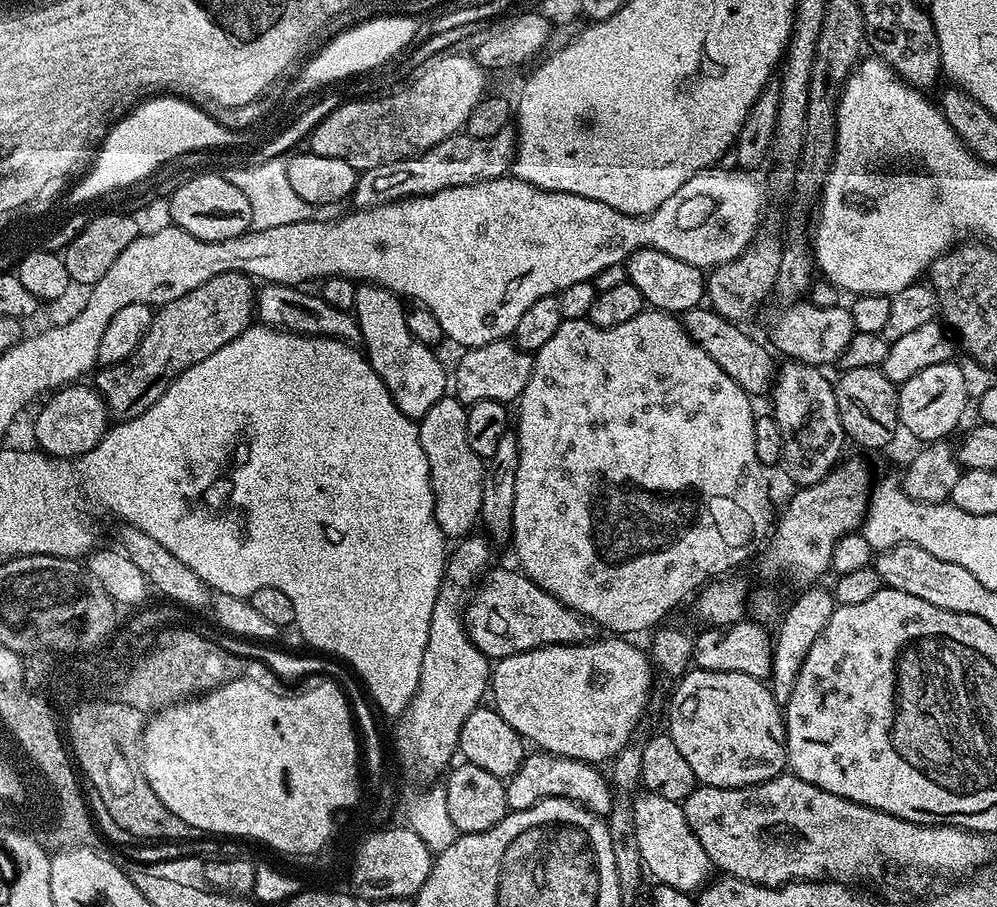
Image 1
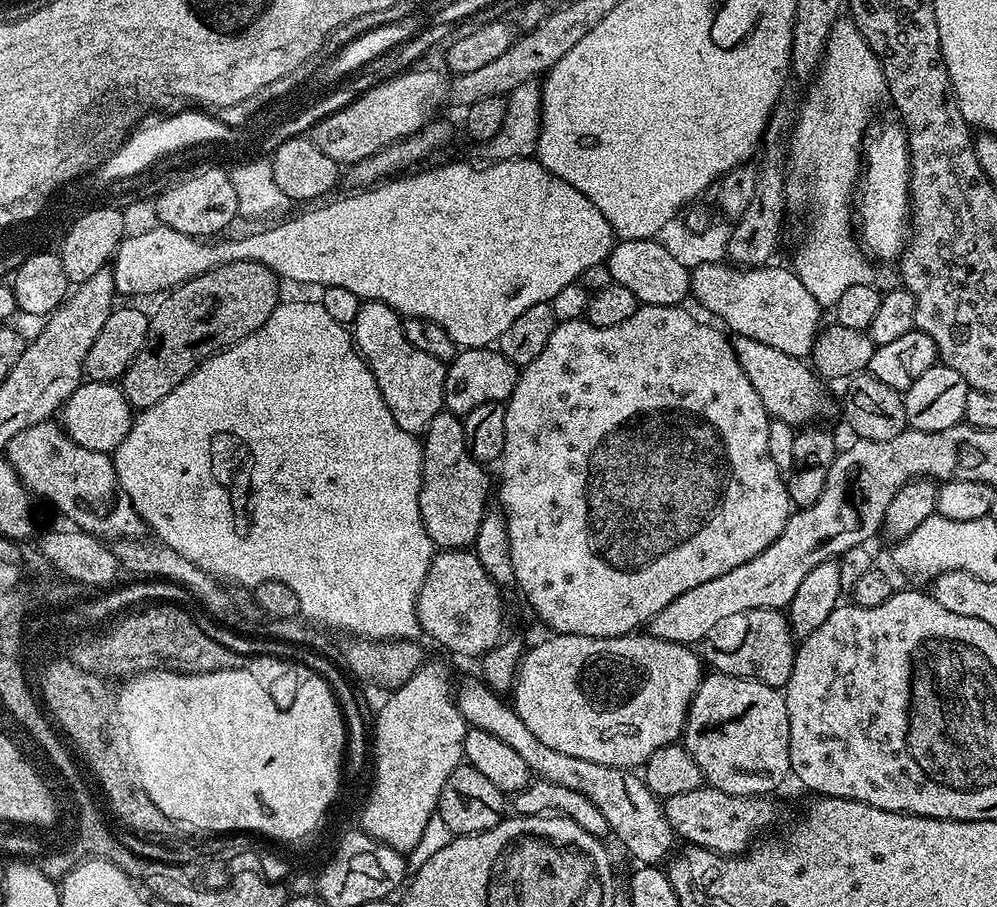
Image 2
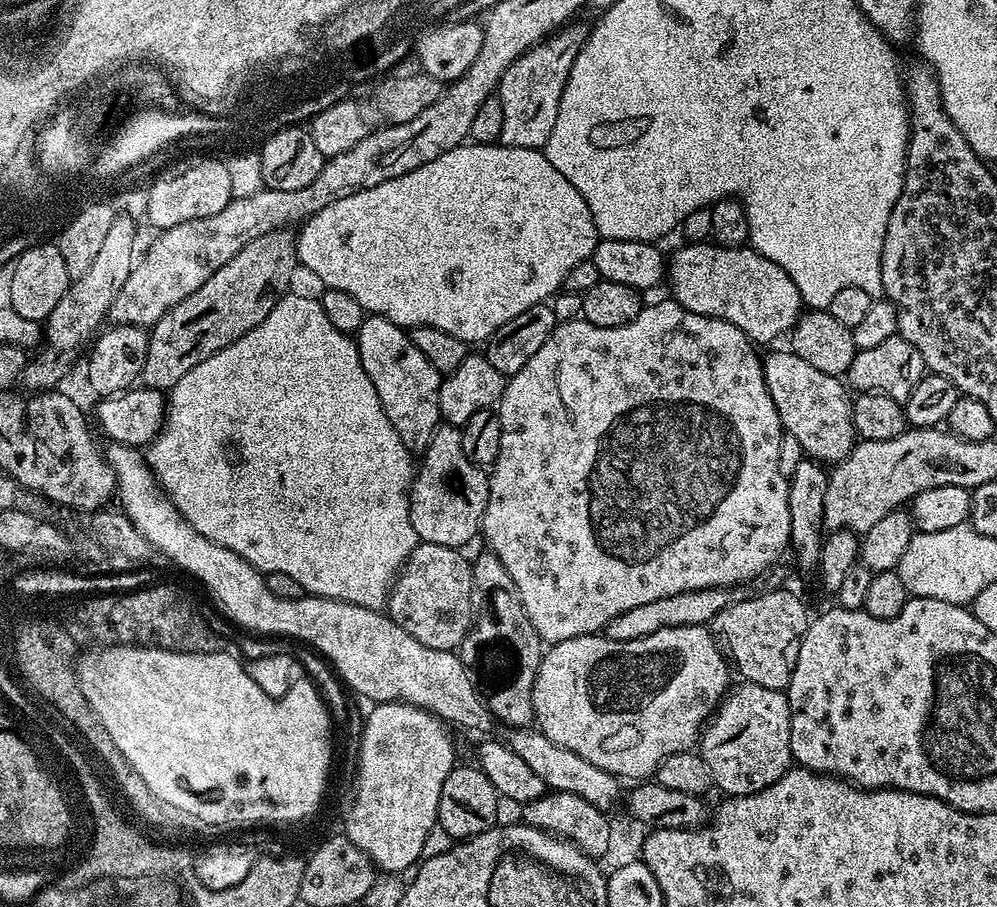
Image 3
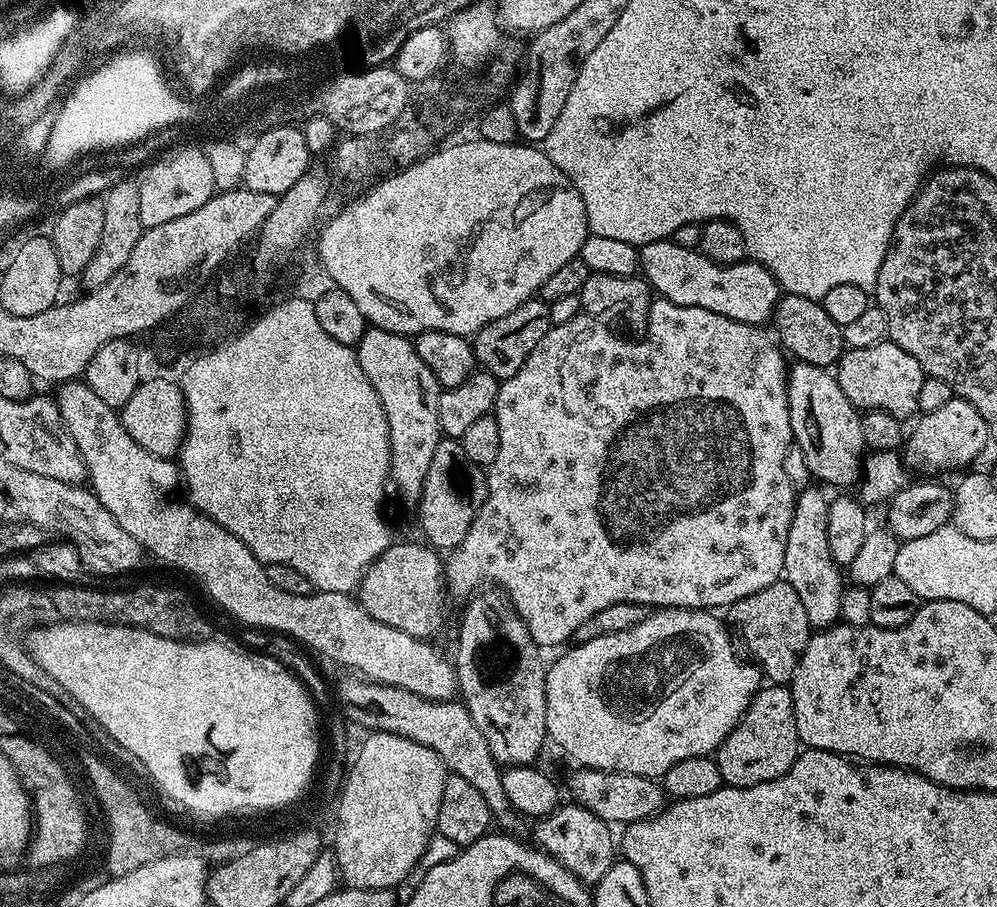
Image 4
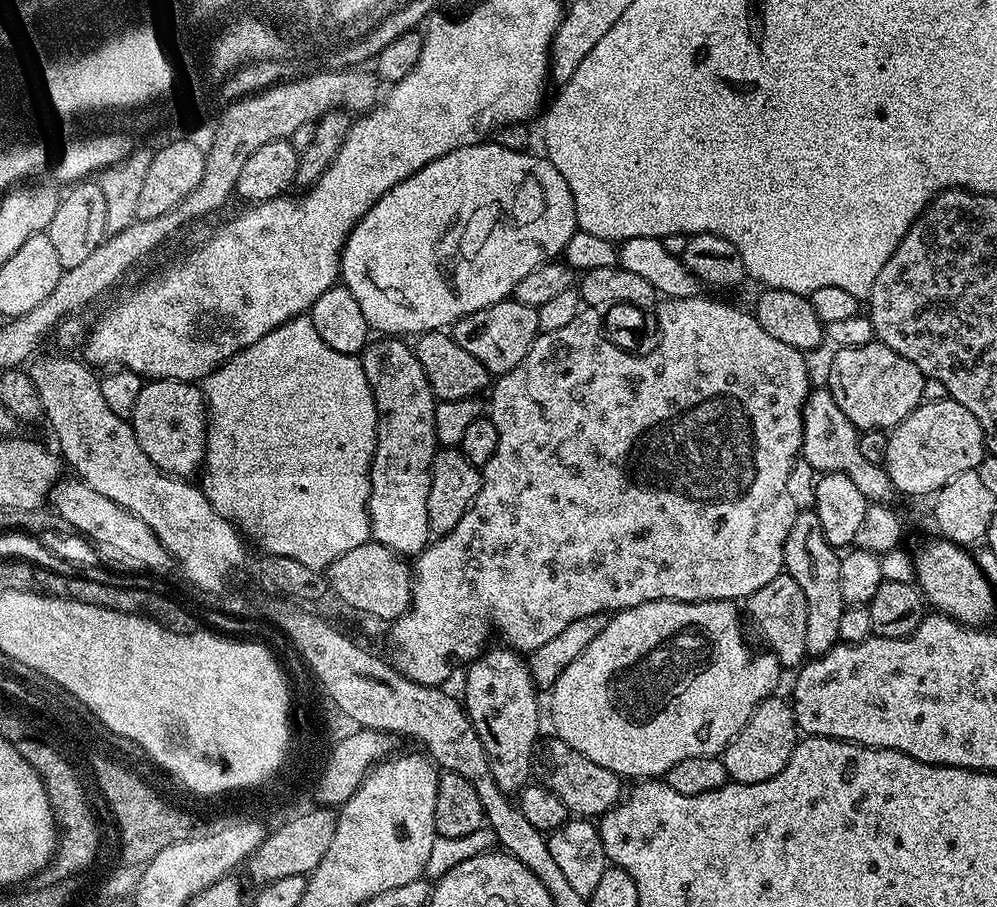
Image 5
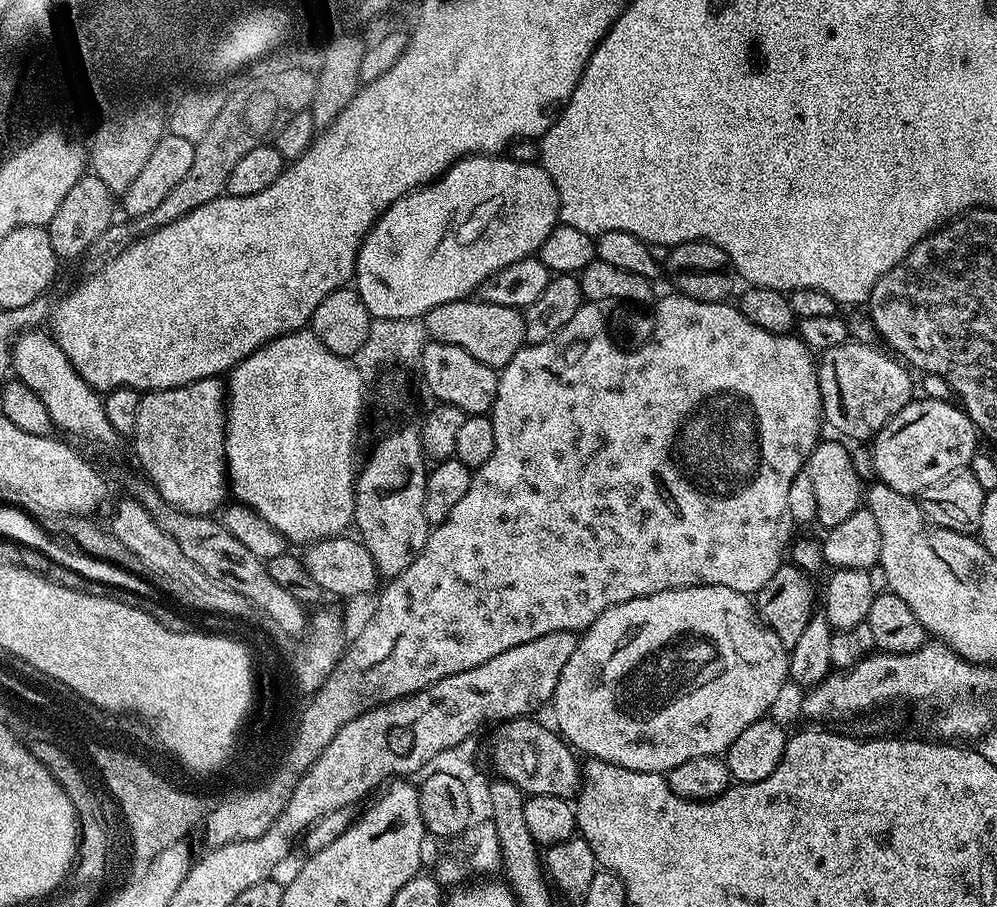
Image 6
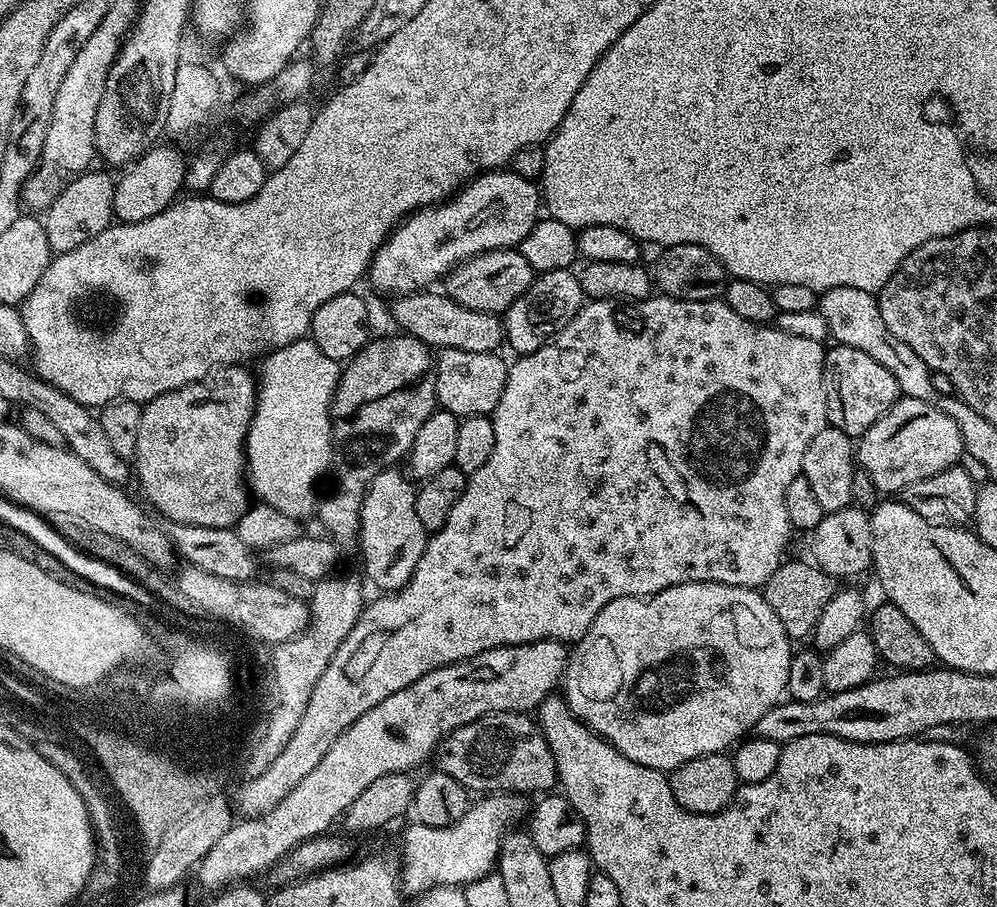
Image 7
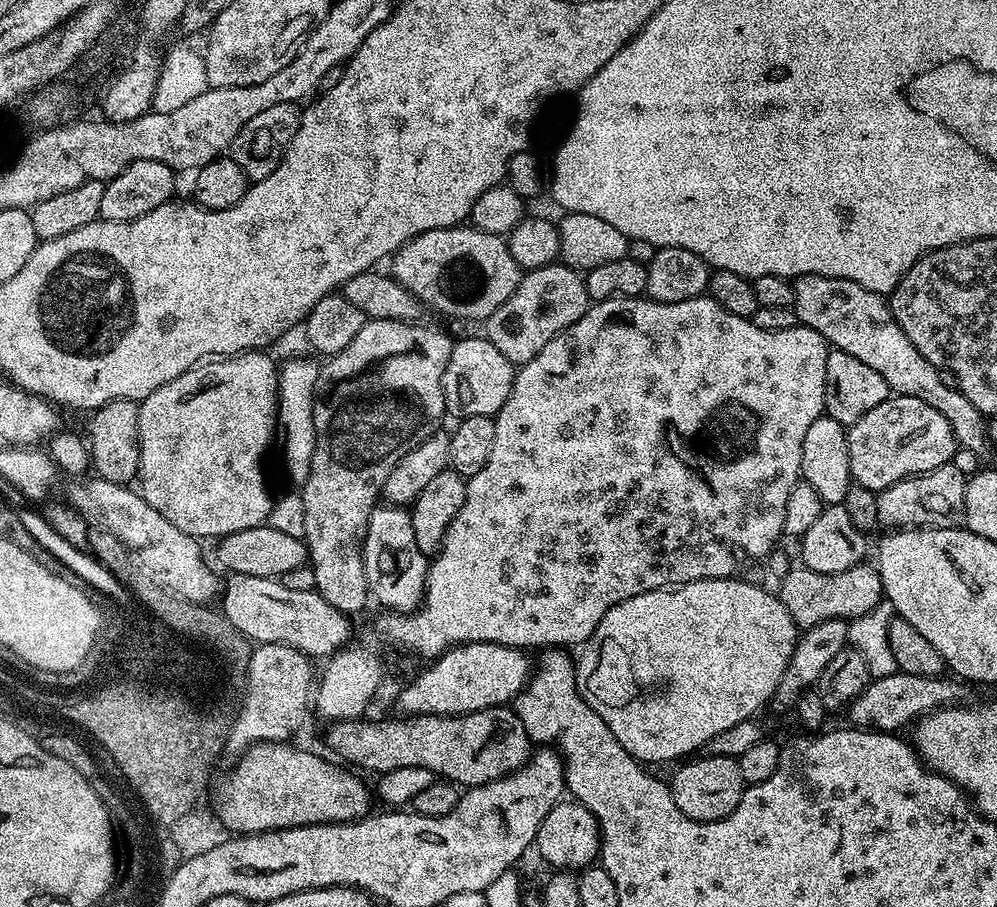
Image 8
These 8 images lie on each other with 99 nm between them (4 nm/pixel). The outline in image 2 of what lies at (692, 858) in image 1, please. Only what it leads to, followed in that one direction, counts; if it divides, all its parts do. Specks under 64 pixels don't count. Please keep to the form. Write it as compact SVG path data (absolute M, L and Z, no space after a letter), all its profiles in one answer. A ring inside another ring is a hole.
M476 680L466 681L454 696L456 705L460 707L469 726L486 730L488 734L494 734L494 738L506 742L506 746L511 746L526 761L526 766L530 766L533 777L546 782L558 782L558 786L567 786L570 790L578 790L578 794L586 794L586 798L590 798L590 802L602 810L609 833L613 837L616 835L628 847L628 852L634 859L640 860L636 862L644 866L656 866L669 859L673 851L674 833L670 822L666 822L661 801L644 784L643 775L618 766L602 766L586 758L573 758L570 754L561 754L544 745L529 730L526 722L518 718L511 703L504 701L503 704L500 701L503 699L487 684Z

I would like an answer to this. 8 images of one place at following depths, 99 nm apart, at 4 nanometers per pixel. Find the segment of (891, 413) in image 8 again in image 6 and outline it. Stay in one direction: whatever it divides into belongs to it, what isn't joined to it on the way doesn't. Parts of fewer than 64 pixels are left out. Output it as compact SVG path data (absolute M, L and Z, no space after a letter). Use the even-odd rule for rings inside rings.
M913 398L905 408L898 410L898 414L894 414L894 418L890 418L890 422L886 422L886 426L882 426L882 430L871 441L874 467L877 470L876 480L910 497L923 494L928 488L947 480L953 472L969 467L972 456L978 452L976 440L976 423L969 418L963 407L947 400Z

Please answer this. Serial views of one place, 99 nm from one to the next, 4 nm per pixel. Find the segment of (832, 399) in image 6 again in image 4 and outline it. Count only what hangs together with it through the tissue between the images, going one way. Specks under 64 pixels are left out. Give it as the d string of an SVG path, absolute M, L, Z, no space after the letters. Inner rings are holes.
M889 339L874 346L848 348L834 366L834 375L838 386L842 386L842 394L850 398L857 410L884 411L901 422L907 421L907 416L917 415L918 390L922 390L926 373L914 354L906 354L902 346Z

